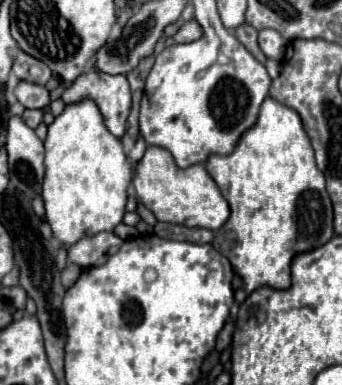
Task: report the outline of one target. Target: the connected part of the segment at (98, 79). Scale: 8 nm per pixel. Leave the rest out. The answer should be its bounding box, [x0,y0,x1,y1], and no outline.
[62,68,130,138]

